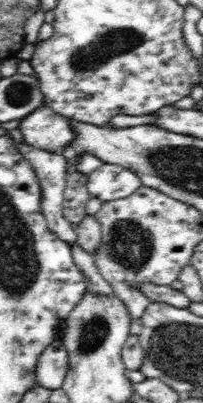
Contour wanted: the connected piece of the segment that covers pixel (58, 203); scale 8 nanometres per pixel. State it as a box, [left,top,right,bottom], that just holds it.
[17,143,77,245]

